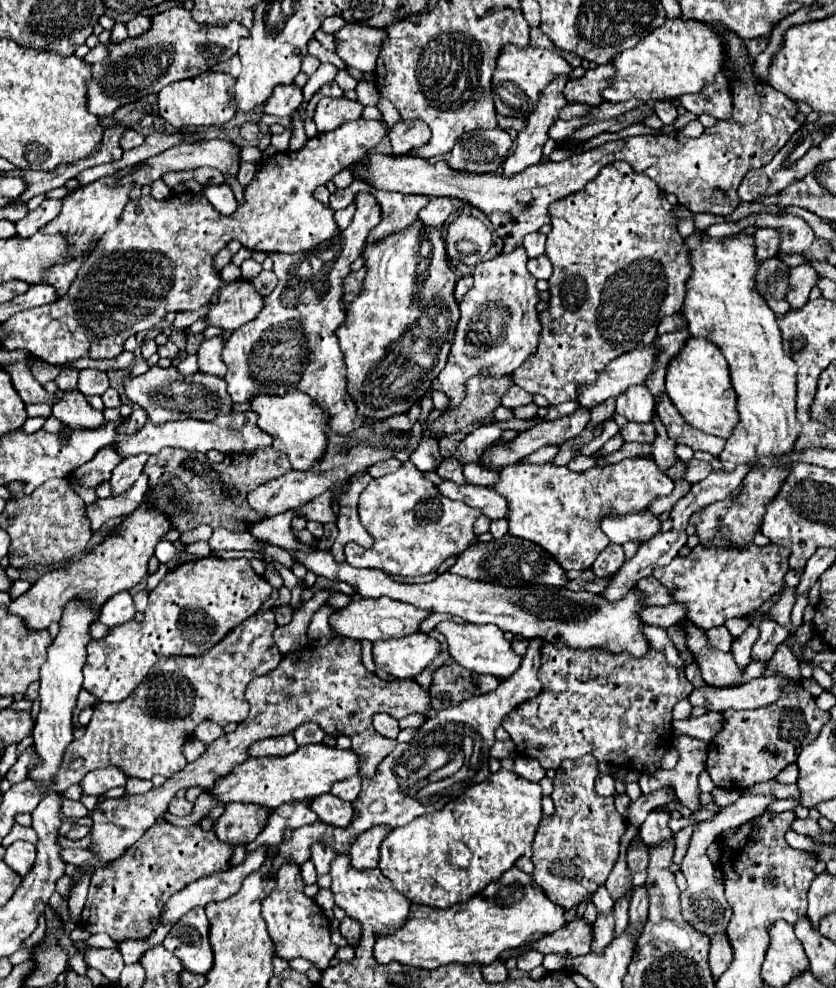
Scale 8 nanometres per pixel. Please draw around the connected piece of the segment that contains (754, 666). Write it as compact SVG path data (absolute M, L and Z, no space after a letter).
M752 661L748 667L746 667L746 671L742 673L742 683L748 683L750 679L756 679L762 671L764 671L764 667L766 667L766 663L760 663L760 661Z

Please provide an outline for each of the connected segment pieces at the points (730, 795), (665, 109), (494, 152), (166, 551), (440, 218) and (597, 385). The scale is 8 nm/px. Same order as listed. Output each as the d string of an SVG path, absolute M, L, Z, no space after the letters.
M716 787L716 789L712 791L712 795L714 795L716 805L720 805L720 807L732 805L732 803L740 797L740 793L738 793L736 789L722 789L722 787Z
M674 99L674 103L672 101L658 101L658 103L654 103L654 111L662 119L664 125L670 125L678 117L678 105L680 105L678 99Z
M474 129L458 139L458 143L444 155L444 161L456 169L466 171L468 165L482 165L482 173L496 171L506 159L512 139L500 129Z
M161 541L155 548L155 557L160 563L167 563L178 554L178 551L170 541Z
M430 199L430 203L420 211L420 221L424 225L442 227L452 213L452 199Z
M636 347L634 351L610 361L590 387L578 387L578 403L586 409L594 409L610 397L618 397L630 385L644 385L648 373L654 367L656 347Z

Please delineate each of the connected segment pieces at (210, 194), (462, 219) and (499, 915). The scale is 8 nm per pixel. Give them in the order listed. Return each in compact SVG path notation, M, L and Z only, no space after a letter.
M226 183L218 186L209 186L203 190L204 195L213 207L222 215L231 215L237 207L234 193Z
M460 215L448 225L446 253L466 265L476 265L492 249L492 233L474 215Z
M512 867L466 903L450 909L412 905L406 923L398 931L376 935L374 959L382 965L398 961L408 967L430 971L448 963L490 965L502 951L516 949L528 941L532 933L542 931L548 935L564 925L564 909L554 905L544 891L532 883L528 873Z

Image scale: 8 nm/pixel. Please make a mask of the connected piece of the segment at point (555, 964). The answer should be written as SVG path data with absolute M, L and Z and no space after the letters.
M547 954L544 956L542 966L548 971L557 971L564 968L565 957L558 954Z

